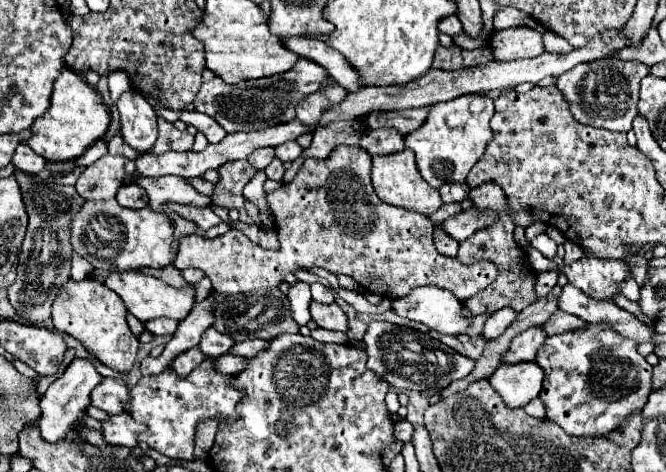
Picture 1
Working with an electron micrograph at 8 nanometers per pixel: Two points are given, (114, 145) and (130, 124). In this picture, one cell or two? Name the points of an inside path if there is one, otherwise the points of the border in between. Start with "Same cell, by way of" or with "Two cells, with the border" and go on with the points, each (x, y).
Two cells, with the border (119, 132), (123, 142), (140, 153)

